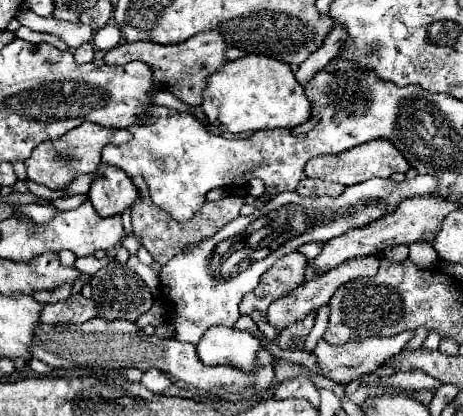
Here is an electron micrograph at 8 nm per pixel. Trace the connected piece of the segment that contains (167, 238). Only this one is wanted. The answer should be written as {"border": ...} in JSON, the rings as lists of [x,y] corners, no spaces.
{"border":[[[133,176],[133,182],[139,190],[139,200],[135,200],[133,204],[133,212],[131,212],[131,220],[133,220],[133,230],[135,236],[143,242],[143,246],[149,250],[149,254],[153,256],[155,262],[159,262],[161,266],[165,266],[173,256],[185,252],[185,248],[189,248],[195,242],[201,242],[213,234],[217,234],[225,224],[229,224],[231,220],[235,220],[239,216],[241,206],[245,204],[243,198],[239,196],[225,196],[217,202],[207,202],[201,212],[189,220],[189,224],[181,224],[177,220],[173,220],[169,214],[161,212],[161,208],[157,208],[151,200],[149,200],[149,192],[145,188],[145,180],[141,180],[141,176]]]}

